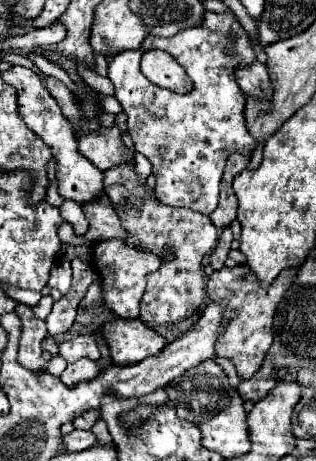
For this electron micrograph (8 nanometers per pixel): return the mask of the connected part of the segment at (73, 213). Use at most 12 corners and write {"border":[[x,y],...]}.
{"border":[[64,200],[60,206],[64,222],[72,224],[76,236],[88,232],[81,204]]}

